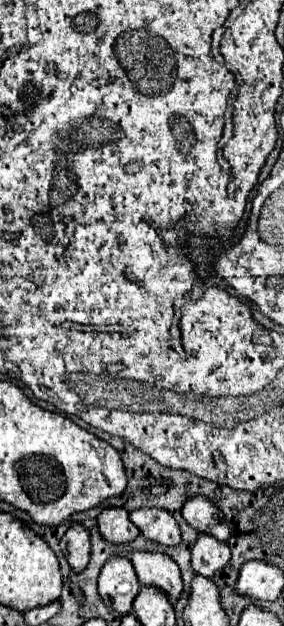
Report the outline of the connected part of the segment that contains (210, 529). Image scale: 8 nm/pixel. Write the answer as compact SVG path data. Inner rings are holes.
M188 497L182 505L182 517L198 531L210 533L220 541L226 541L230 535L228 525L224 523L224 517L208 497Z

